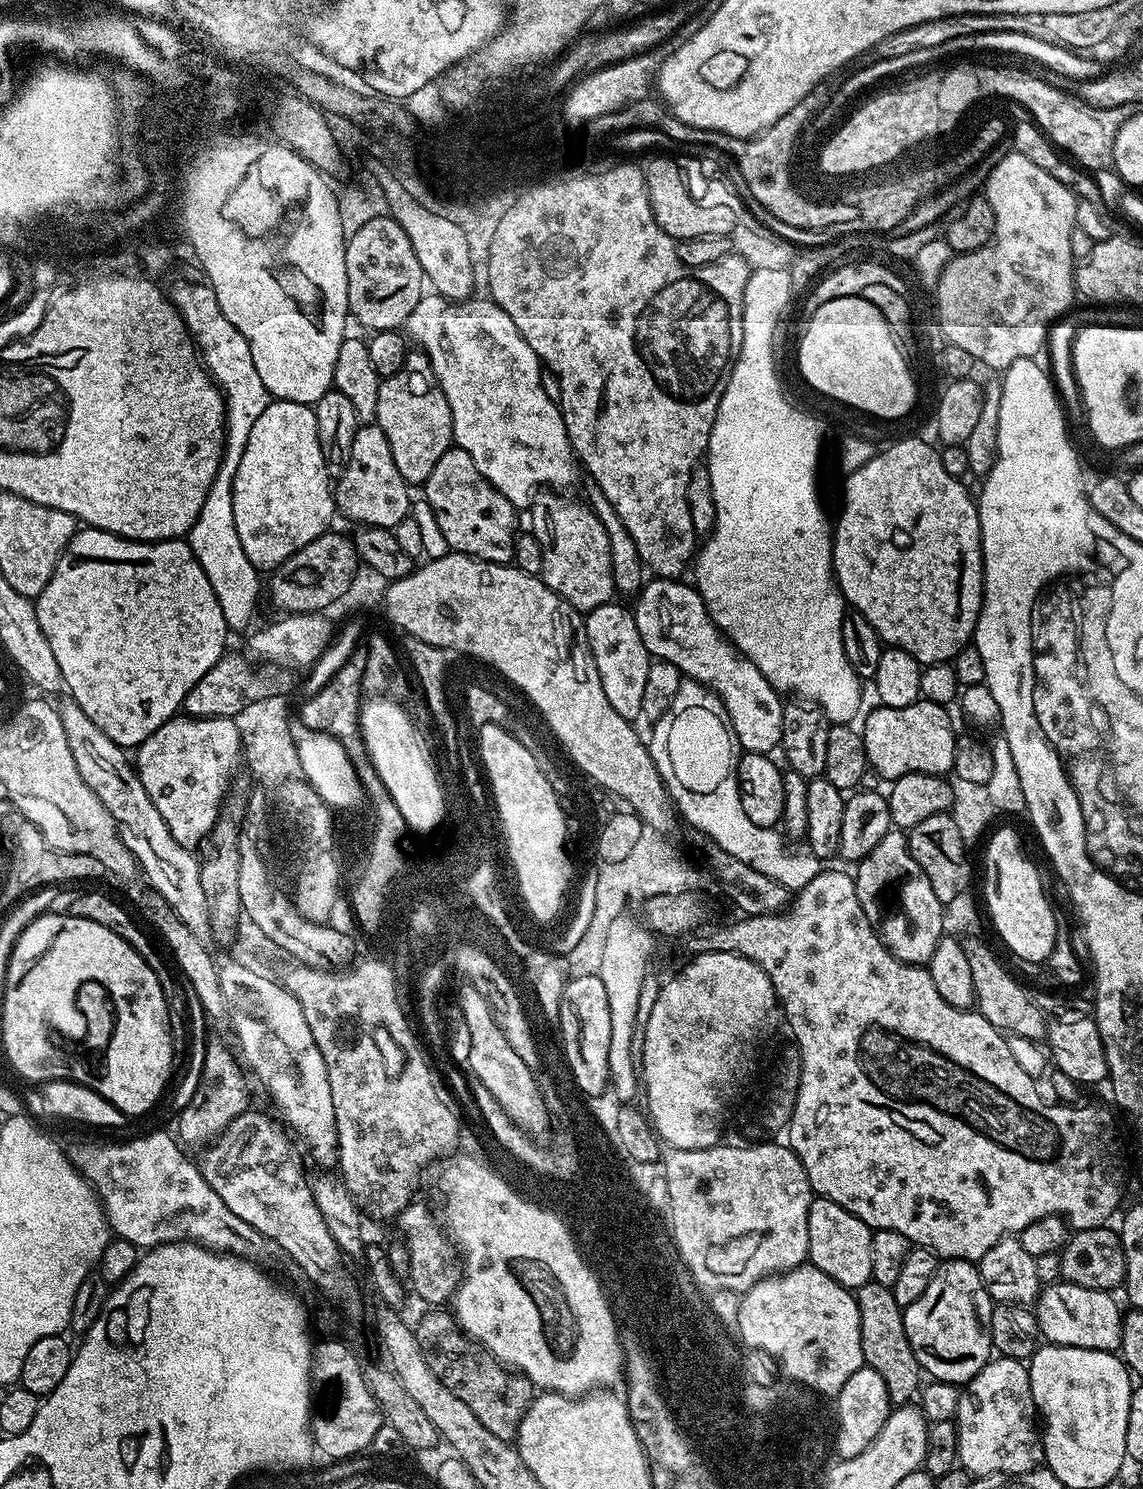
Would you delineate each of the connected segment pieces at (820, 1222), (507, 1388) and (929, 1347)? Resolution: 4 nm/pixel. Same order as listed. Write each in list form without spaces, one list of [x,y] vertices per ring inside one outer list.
[[[823,1198],[813,1199],[808,1211],[808,1260],[811,1267],[822,1270],[843,1288],[855,1290],[872,1280],[870,1242],[873,1229],[850,1210]]]
[[[428,1310],[428,1313],[414,1324],[414,1331],[426,1366],[445,1384],[447,1390],[466,1402],[471,1413],[482,1426],[498,1438],[515,1441],[524,1412],[534,1399],[534,1385],[523,1374],[510,1374],[492,1353],[476,1343],[459,1324],[455,1315],[448,1310]]]
[[[949,1260],[941,1263],[936,1269],[936,1277],[930,1282],[930,1286],[926,1286],[926,1291],[922,1294],[922,1298],[918,1298],[918,1302],[914,1302],[910,1307],[904,1309],[904,1325],[906,1326],[906,1338],[910,1338],[910,1346],[914,1350],[914,1354],[918,1358],[921,1369],[925,1373],[928,1372],[933,1381],[943,1382],[945,1384],[955,1384],[963,1386],[969,1380],[973,1380],[976,1375],[988,1365],[988,1361],[993,1359],[994,1349],[992,1347],[992,1335],[988,1332],[988,1318],[992,1314],[994,1301],[989,1298],[987,1290],[984,1288],[984,1283],[980,1277],[979,1267],[970,1260]]]

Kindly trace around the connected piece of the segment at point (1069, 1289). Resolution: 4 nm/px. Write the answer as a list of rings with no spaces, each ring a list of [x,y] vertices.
[[[1067,1282],[1047,1285],[1037,1296],[1034,1305],[1041,1337],[1049,1344],[1061,1344],[1067,1348],[1119,1353],[1122,1308],[1116,1305],[1114,1297],[1112,1292],[1099,1292]]]

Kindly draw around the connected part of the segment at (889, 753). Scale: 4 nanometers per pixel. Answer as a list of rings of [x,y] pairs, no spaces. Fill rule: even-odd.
[[[923,698],[901,708],[876,706],[862,723],[869,769],[876,771],[880,778],[886,778],[888,782],[915,772],[935,776],[951,773],[958,732],[952,729],[948,711],[945,705]]]

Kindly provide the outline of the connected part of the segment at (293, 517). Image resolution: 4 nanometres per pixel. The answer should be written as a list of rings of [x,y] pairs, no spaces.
[[[273,399],[266,406],[266,410],[262,410],[258,422],[254,422],[254,427],[250,430],[250,438],[246,438],[246,450],[242,450],[242,462],[238,462],[238,470],[234,474],[234,482],[232,483],[232,497],[234,498],[234,526],[238,526],[238,538],[242,541],[242,550],[246,550],[246,558],[250,558],[250,562],[258,570],[275,570],[279,568],[282,562],[286,562],[286,558],[290,558],[298,550],[302,550],[302,546],[306,546],[310,542],[314,542],[314,538],[318,538],[321,534],[329,531],[332,515],[337,515],[336,497],[334,495],[334,480],[330,475],[328,463],[322,458],[322,446],[318,442],[318,422],[316,421],[315,407],[299,404],[298,402],[290,402],[289,400]]]

